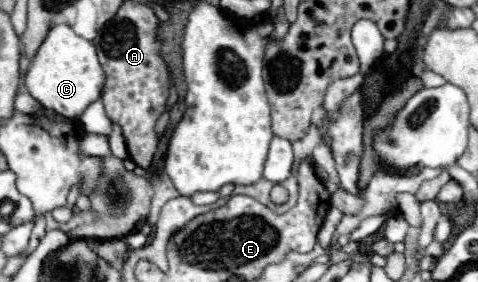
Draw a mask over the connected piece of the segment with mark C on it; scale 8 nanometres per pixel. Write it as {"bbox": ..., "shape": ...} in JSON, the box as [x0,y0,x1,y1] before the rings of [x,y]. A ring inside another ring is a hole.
{"bbox":[24,24,104,120],"shape":[[[56,24],[50,28],[24,80],[24,88],[44,108],[52,108],[54,112],[58,112],[68,120],[78,120],[86,110],[86,106],[100,98],[102,84],[104,84],[104,70],[98,62],[94,44],[78,36],[68,24]]]}

